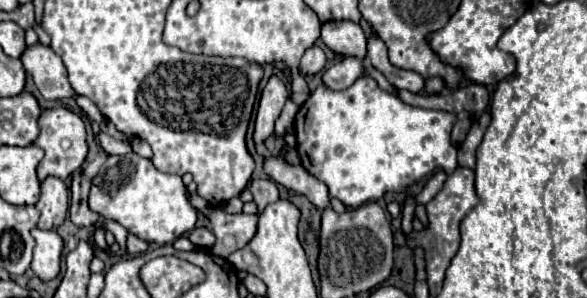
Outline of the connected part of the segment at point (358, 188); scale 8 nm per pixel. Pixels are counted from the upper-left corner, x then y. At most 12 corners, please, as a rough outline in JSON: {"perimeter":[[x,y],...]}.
{"perimeter":[[362,75],[296,115],[302,167],[360,207],[456,155],[454,113]]}

